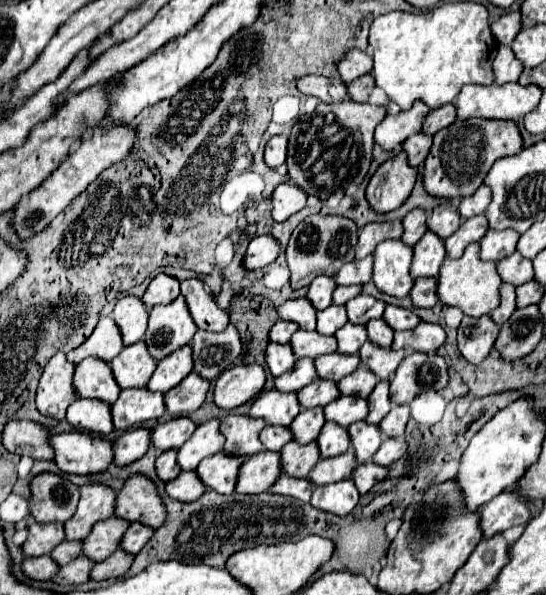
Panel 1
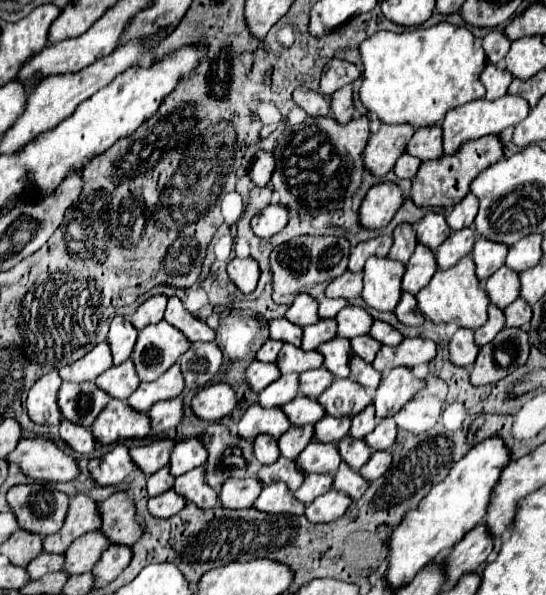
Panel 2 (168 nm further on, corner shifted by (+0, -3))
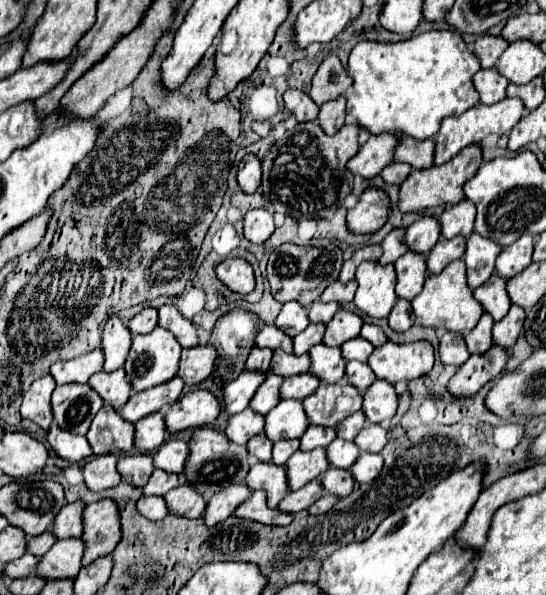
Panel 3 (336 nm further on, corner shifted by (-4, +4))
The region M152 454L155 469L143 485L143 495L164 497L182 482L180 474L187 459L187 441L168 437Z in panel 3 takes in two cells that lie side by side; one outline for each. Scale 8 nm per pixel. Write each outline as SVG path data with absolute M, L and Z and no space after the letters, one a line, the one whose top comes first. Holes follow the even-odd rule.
M168 437L167 442L162 443L161 447L152 454L154 468L180 475L187 459L187 441Z
M153 469L147 482L143 485L143 495L164 497L168 491L179 487L182 479L180 475L166 473L162 469Z

